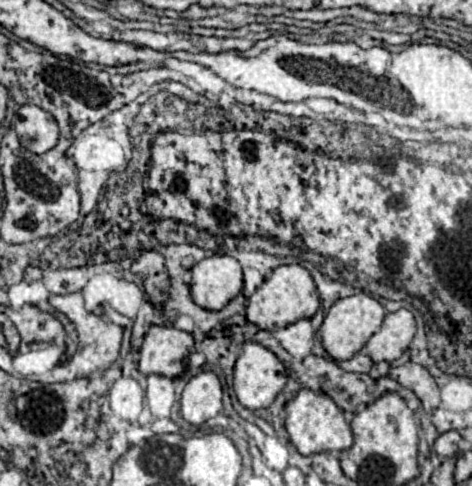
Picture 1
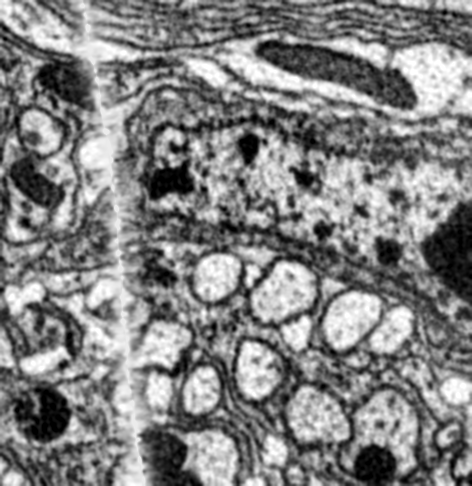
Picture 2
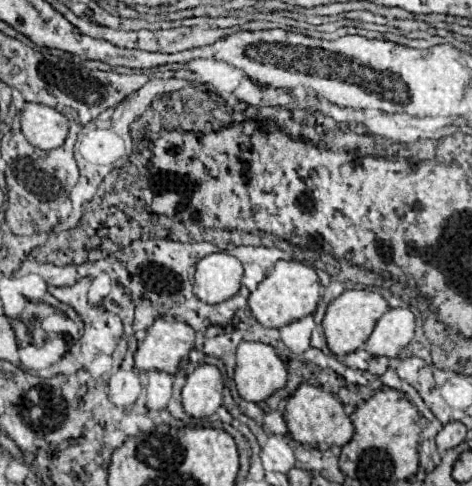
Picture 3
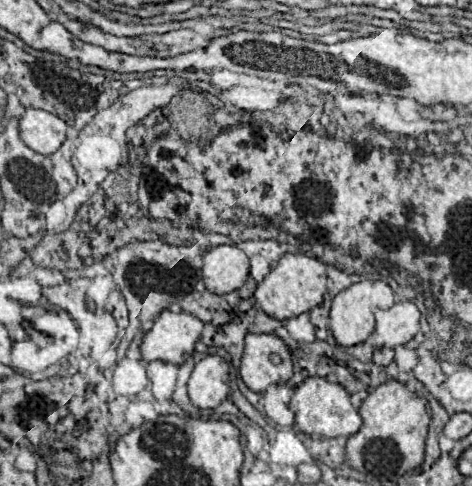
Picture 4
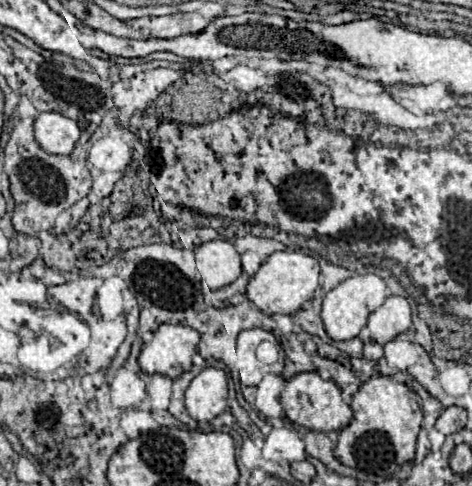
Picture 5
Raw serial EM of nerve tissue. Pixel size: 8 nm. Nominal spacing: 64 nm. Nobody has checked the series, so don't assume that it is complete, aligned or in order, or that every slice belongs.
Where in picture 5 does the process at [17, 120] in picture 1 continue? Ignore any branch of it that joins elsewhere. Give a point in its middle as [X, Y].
[54, 132]

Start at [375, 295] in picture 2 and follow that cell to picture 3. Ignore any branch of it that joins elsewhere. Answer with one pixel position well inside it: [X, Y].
[349, 323]

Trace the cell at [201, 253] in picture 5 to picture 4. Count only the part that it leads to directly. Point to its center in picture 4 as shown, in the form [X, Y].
[226, 269]

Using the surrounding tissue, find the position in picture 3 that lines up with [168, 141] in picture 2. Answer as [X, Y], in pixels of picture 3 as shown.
[169, 145]

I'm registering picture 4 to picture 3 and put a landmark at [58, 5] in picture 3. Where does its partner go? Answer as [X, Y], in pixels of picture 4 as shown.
[52, 11]

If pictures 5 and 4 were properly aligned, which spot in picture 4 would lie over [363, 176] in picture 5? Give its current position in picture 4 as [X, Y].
[372, 179]

